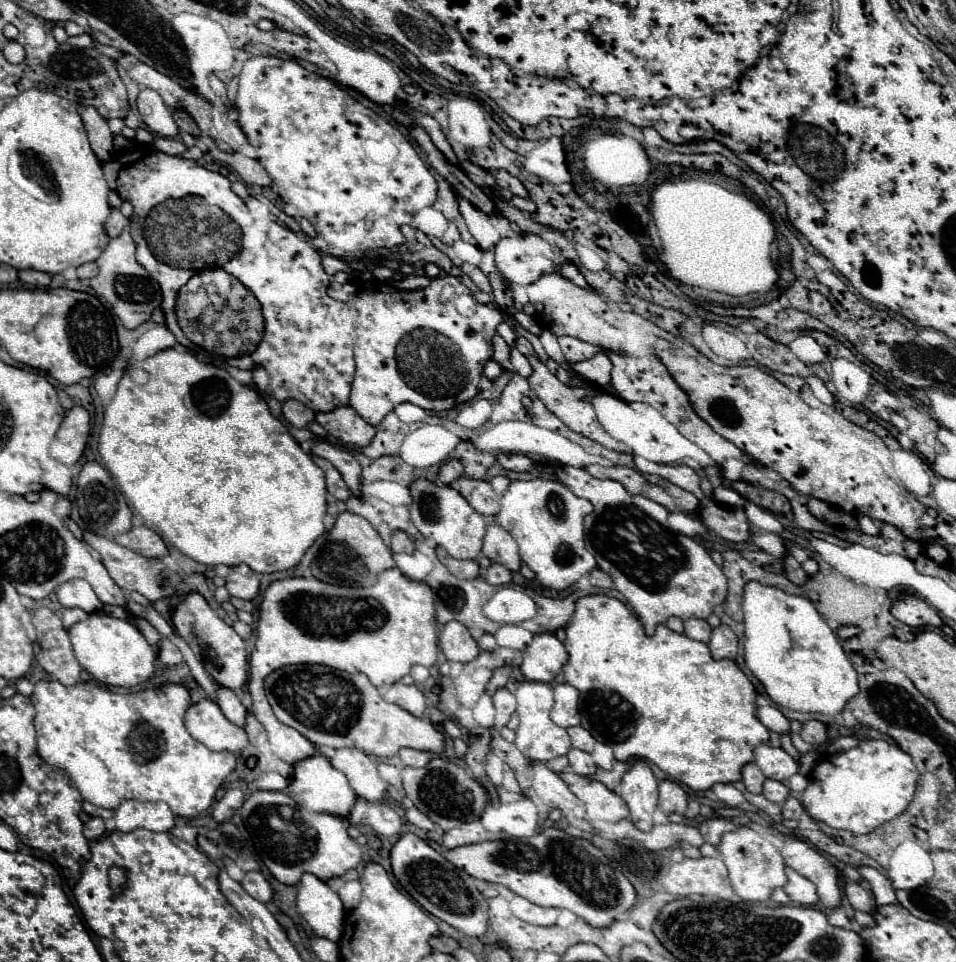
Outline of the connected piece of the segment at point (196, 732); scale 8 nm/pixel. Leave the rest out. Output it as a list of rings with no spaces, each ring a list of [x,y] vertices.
[[[212,698],[200,700],[188,708],[186,728],[192,738],[216,752],[240,752],[248,746],[246,732],[240,726],[232,724]]]

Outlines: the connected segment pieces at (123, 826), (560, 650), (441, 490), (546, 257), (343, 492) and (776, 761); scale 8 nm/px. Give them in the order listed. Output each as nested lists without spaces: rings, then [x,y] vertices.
[[[122,800],[122,804],[114,810],[114,822],[122,832],[130,832],[134,828],[164,832],[174,826],[174,812],[166,802]]]
[[[554,632],[534,634],[532,642],[524,650],[524,660],[520,664],[522,674],[528,680],[552,682],[556,672],[566,664],[568,652]]]
[[[418,478],[410,484],[410,494],[414,500],[414,504],[410,506],[412,522],[426,538],[444,546],[454,558],[476,558],[482,548],[482,538],[488,522],[468,504],[468,500],[464,500],[464,496],[456,488],[448,484],[438,486],[434,482]]]
[[[522,234],[520,238],[502,238],[494,248],[494,256],[496,256],[496,266],[504,274],[504,278],[518,284],[532,284],[546,274],[554,274],[558,272],[558,266],[566,262],[566,258],[560,256],[552,244],[544,242],[536,234]]]
[[[312,454],[312,460],[326,472],[326,480],[328,480],[328,492],[332,494],[332,496],[336,496],[338,500],[348,500],[350,496],[352,496],[352,492],[348,490],[348,486],[344,484],[344,480],[342,480],[342,476],[340,476],[340,472],[334,468],[334,464],[330,462],[330,460],[324,460],[324,458],[320,458],[320,456],[316,456],[316,454]]]
[[[770,742],[756,746],[754,754],[756,754],[756,764],[760,766],[766,778],[786,780],[800,770],[798,762],[790,754],[786,754],[780,746],[774,746]]]

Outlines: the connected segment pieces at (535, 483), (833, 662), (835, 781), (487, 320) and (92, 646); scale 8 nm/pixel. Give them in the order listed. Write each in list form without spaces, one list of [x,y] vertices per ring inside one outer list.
[[[516,480],[500,496],[500,512],[492,518],[514,536],[520,546],[522,560],[532,568],[536,578],[552,588],[566,590],[580,576],[596,568],[596,558],[586,548],[584,516],[592,512],[592,502],[578,498],[560,480]]]
[[[748,582],[742,600],[744,612],[744,658],[748,670],[764,684],[768,696],[790,710],[812,712],[812,714],[838,714],[844,704],[858,694],[858,674],[848,654],[844,652],[836,632],[822,620],[816,606],[796,594],[786,594],[780,588]]]
[[[862,740],[858,746],[842,752],[824,754],[808,774],[808,788],[802,792],[802,804],[814,820],[822,820],[832,828],[842,828],[854,834],[868,834],[880,824],[900,816],[914,798],[920,772],[914,760],[898,744],[886,740]]]
[[[456,276],[434,278],[432,284],[422,290],[400,290],[394,284],[366,284],[362,280],[350,280],[346,284],[340,284],[338,288],[328,286],[328,294],[332,298],[342,300],[352,312],[356,312],[356,376],[352,382],[350,406],[366,422],[376,426],[400,402],[418,404],[426,412],[446,412],[480,394],[478,382],[482,378],[484,364],[492,358],[492,336],[496,332],[496,326],[502,322],[502,314],[488,304],[478,304],[474,316],[460,316],[452,300],[440,302],[436,296],[438,286],[446,284],[452,284],[456,292],[470,292]]]
[[[92,612],[86,620],[76,622],[68,632],[80,666],[106,686],[132,688],[154,674],[156,654],[132,622],[108,616],[104,612]]]

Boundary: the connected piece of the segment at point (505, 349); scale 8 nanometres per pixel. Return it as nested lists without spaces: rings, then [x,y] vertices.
[[[496,334],[494,336],[494,360],[496,362],[506,362],[510,358],[510,346]]]

